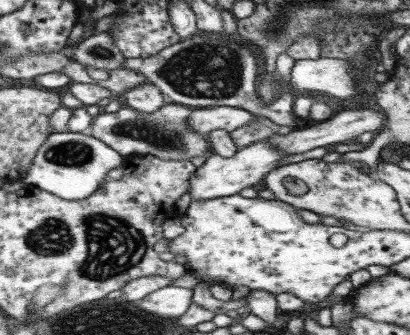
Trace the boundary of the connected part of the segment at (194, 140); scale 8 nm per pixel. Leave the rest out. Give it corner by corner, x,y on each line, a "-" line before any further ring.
179,103
165,104
155,113
141,113
127,106
114,113
101,111
92,118
87,134
117,150
121,156
149,154
165,160
190,161
195,156
208,156
211,153
207,136
193,132
187,126
187,118
191,112
193,108

